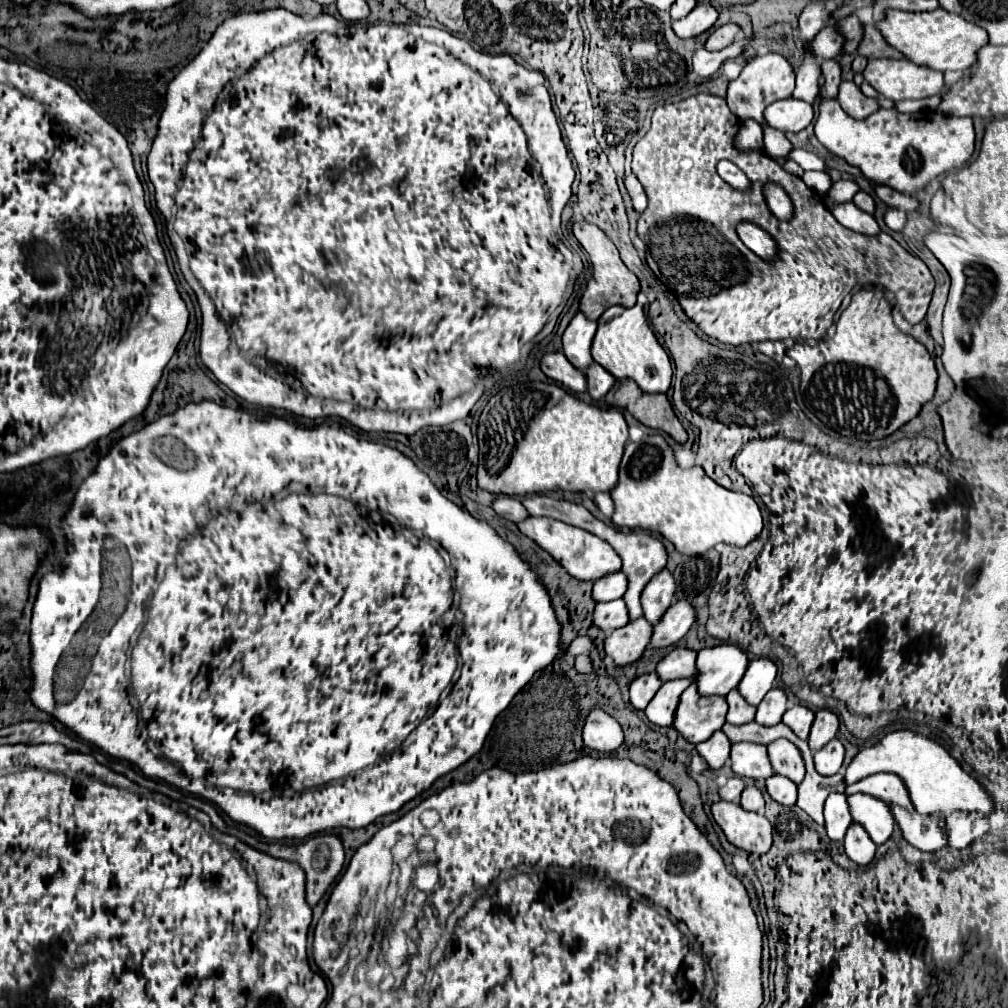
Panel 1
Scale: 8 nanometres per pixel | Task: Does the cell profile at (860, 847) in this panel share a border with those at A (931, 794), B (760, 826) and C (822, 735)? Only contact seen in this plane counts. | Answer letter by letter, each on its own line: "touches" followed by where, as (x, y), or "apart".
A: apart
B: apart
C: apart

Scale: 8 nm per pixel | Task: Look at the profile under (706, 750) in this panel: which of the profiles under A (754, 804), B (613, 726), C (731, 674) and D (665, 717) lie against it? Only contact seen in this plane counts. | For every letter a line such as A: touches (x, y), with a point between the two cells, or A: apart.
A: apart
B: apart
C: apart
D: apart

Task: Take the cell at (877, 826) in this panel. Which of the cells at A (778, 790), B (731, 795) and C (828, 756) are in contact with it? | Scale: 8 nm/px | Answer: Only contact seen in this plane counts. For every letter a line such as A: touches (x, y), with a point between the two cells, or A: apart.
A: apart
B: apart
C: apart

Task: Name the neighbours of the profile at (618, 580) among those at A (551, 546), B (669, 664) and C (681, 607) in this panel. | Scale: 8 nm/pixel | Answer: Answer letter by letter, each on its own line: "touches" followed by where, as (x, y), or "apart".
A: touches (606, 575)
B: apart
C: apart

